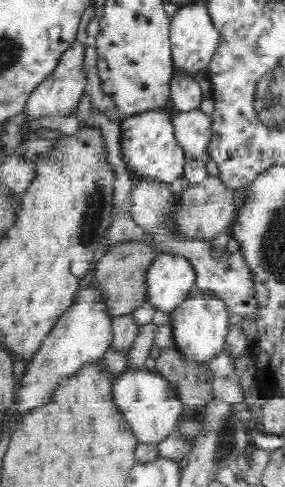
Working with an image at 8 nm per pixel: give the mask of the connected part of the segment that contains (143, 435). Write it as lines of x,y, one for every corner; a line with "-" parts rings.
126,369
115,379
111,378
110,401
129,425
138,442
157,443
165,439
165,435
176,433
182,419
182,404
167,381
159,374
146,369

